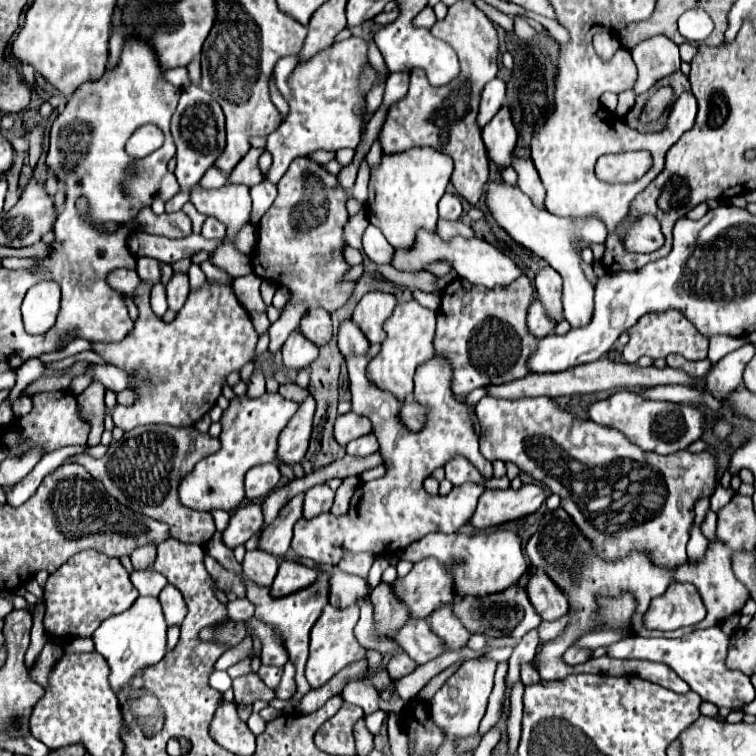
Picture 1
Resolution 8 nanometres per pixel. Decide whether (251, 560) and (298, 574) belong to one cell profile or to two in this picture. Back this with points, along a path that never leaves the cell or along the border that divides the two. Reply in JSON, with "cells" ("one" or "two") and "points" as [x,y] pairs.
{"cells":"two","points":[[269,588],[271,587],[271,584],[274,582],[274,579],[276,578],[279,569],[279,560]]}

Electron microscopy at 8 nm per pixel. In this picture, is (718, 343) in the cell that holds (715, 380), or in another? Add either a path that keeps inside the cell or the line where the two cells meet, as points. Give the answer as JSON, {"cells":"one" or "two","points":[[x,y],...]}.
{"cells":"two","points":[[713,364],[720,361],[720,359],[722,359],[722,357],[725,357],[727,354],[737,351],[740,347],[749,344]]}

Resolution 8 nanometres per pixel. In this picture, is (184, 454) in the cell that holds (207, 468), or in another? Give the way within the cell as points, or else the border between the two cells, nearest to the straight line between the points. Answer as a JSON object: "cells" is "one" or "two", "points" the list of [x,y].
{"cells":"two","points":[[178,497],[177,490],[181,480],[187,474],[190,474],[190,471],[193,471],[196,463],[221,449],[219,438]]}

